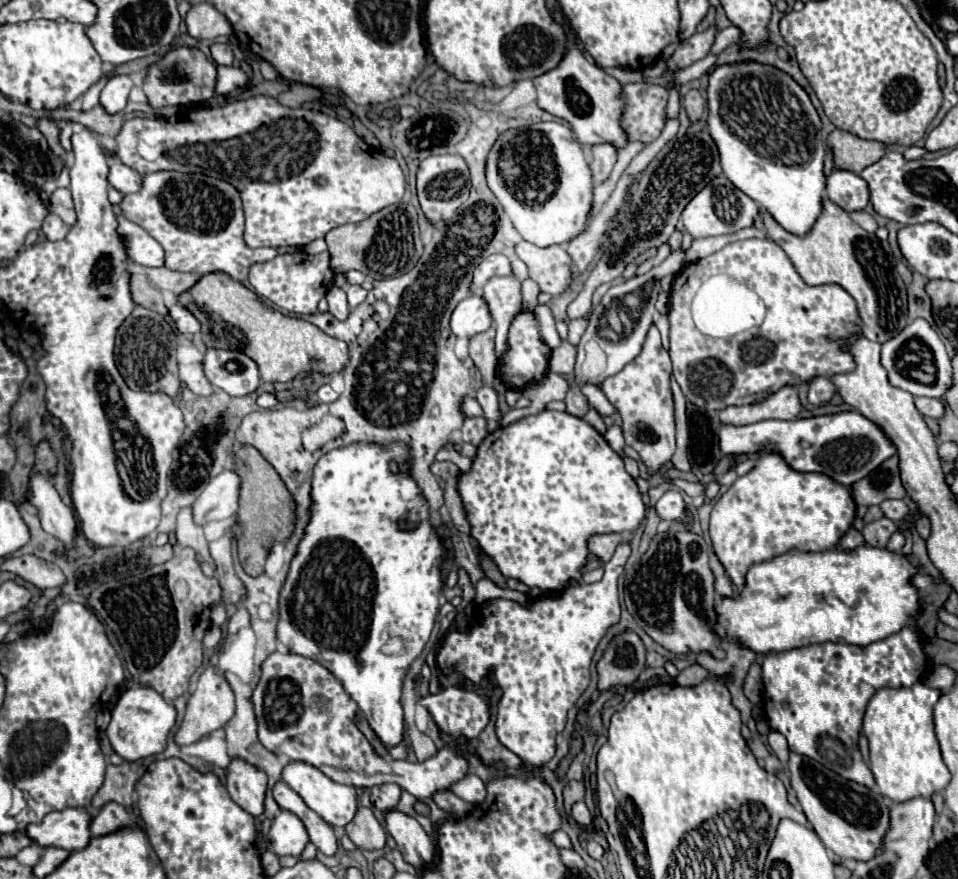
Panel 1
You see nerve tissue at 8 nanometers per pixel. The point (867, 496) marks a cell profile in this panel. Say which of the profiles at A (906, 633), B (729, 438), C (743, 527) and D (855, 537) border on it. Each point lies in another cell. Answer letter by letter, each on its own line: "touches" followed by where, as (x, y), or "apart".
A: apart
B: touches (874, 469)
C: touches (852, 496)
D: apart

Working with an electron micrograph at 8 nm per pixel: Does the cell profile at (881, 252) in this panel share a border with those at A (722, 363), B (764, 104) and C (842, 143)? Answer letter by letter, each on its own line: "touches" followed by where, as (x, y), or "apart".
A: touches (818, 285)
B: touches (794, 233)
C: apart

